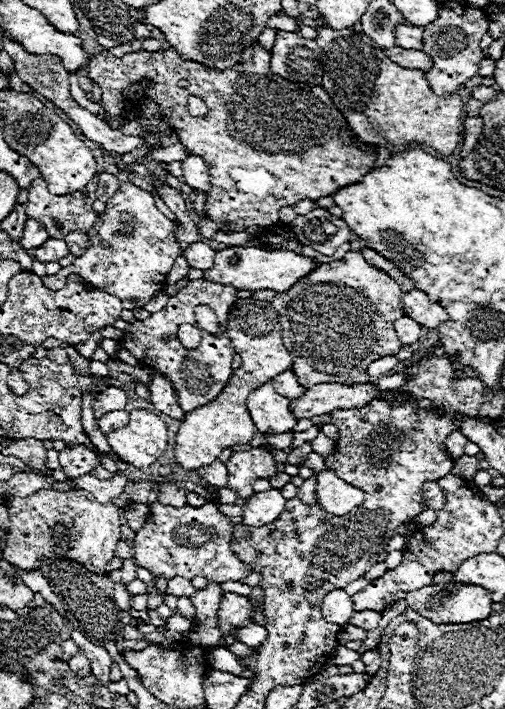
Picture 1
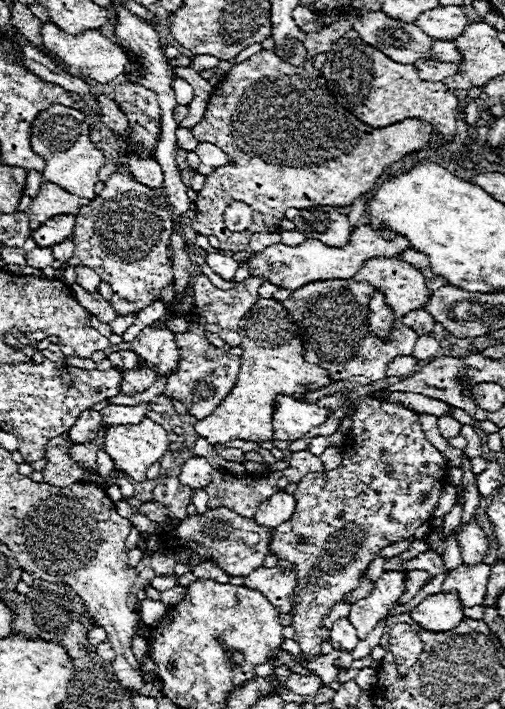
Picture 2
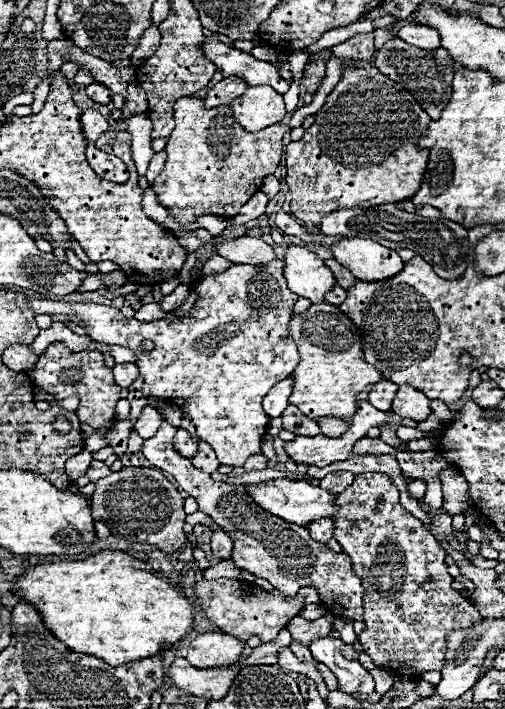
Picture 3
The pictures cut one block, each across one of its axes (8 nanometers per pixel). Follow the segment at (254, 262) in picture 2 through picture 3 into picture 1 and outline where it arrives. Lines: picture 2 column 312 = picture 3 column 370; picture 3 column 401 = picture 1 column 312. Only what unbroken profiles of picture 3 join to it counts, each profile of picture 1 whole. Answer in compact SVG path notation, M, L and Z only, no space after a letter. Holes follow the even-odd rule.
M232 246L226 250L216 252L216 264L206 270L206 280L218 282L218 284L232 284L238 290L276 290L276 292L286 292L298 278L304 278L318 266L320 262L316 258L308 258L296 252L288 250L260 250L260 248L242 248L242 246ZM232 258L238 258L238 264L230 264Z

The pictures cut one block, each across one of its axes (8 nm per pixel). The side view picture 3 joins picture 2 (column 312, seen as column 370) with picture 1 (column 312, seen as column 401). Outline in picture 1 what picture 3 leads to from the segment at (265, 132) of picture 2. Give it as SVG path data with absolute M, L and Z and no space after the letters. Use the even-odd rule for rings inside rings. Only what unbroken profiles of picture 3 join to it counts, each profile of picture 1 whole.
M256 44L256 52L248 64L234 68L216 70L204 64L182 60L176 52L132 52L122 58L116 58L108 52L96 54L88 64L88 78L98 82L102 88L102 106L112 118L112 128L118 128L118 120L126 116L128 102L120 94L128 84L138 78L148 76L154 86L148 90L148 96L154 96L166 116L172 118L172 130L178 132L180 142L186 144L188 152L202 156L210 170L211 191L206 195L206 218L220 224L222 232L244 232L248 226L272 226L278 224L278 212L284 206L294 206L298 200L318 200L334 194L342 186L362 182L362 178L372 170L376 162L374 150L362 150L354 146L352 130L336 110L332 98L322 86L308 86L278 78L270 72L270 52ZM198 96L210 108L206 118L192 118L186 110L186 98Z

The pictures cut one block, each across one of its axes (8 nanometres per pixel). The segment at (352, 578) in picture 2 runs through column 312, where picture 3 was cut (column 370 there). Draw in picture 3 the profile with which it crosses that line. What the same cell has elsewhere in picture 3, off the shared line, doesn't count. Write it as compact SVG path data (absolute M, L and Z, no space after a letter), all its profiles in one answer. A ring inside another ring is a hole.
M384 474L356 476L352 486L336 494L336 502L340 502L340 514L332 518L334 538L340 542L342 550L352 558L352 566L356 574L360 574L362 584L366 588L366 630L360 634L364 652L372 658L376 666L388 668L398 676L420 676L430 670L440 672L446 652L446 634L450 630L468 628L482 618L466 596L450 588L452 576L448 574L448 566L444 564L446 552L416 516L402 512L392 504L392 490L390 486L384 486Z

